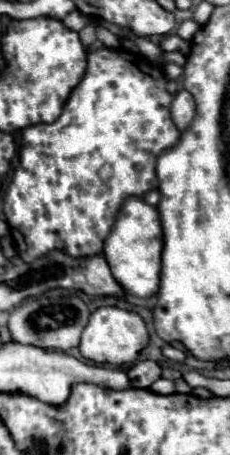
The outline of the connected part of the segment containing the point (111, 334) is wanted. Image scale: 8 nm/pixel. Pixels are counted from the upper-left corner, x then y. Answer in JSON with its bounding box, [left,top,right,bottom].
[78,306,148,366]

